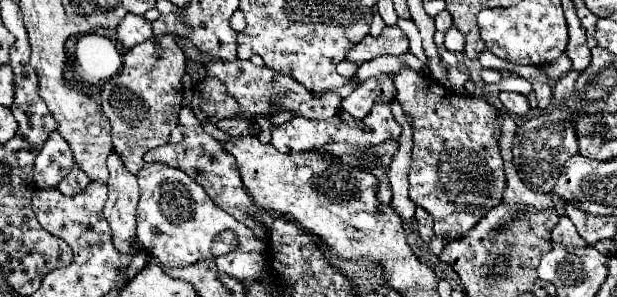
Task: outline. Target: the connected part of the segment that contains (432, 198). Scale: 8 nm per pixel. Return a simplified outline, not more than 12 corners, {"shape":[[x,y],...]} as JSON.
{"shape":[[409,67],[409,197],[461,239],[503,197],[497,111]]}

